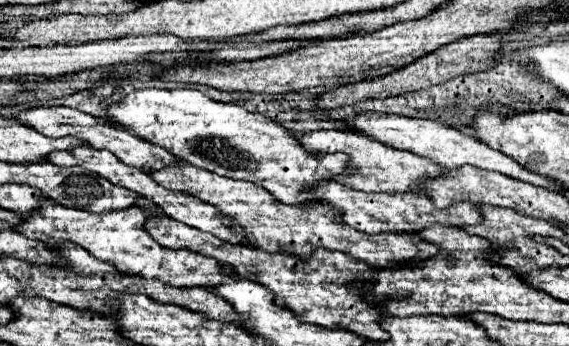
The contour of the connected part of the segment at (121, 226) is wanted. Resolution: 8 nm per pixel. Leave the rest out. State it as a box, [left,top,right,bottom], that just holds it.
[18,201,238,287]

